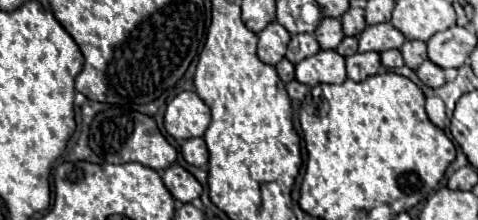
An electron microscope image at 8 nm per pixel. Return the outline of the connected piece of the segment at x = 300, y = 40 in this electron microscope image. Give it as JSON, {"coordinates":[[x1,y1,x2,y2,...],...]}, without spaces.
{"coordinates":[[295,34,291,36,291,42,289,42,289,48,287,48,287,60,297,64,313,54,317,54,321,50,319,42,315,40,313,34]]}

